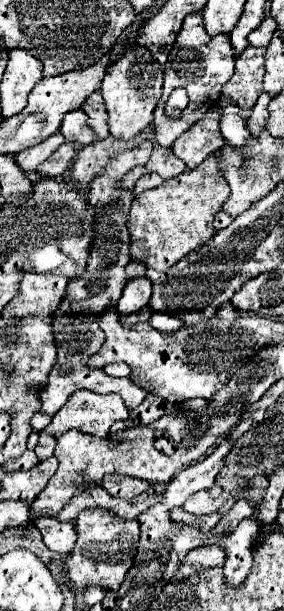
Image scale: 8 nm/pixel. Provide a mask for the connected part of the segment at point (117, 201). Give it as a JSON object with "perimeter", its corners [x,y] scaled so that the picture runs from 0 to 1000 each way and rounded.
{"perimeter":[[[507,231],[465,245],[415,250],[394,257],[394,264],[366,270],[352,290],[324,296],[324,313],[310,313],[310,336],[338,345],[331,394],[324,394],[324,408],[317,408],[317,421],[310,421],[310,434],[296,447],[239,460],[232,486],[211,496],[211,506],[183,516],[183,542],[190,542],[190,555],[204,568],[204,584],[176,607],[169,627],[155,640],[141,643],[148,676],[190,679],[239,656],[239,650],[275,637],[310,637],[352,646],[415,643],[458,673],[479,669],[518,646],[507,637],[493,637],[444,617],[408,620],[373,614],[352,604],[310,604],[303,588],[331,581],[366,561],[366,542],[352,538],[352,512],[366,512],[366,506],[387,506],[415,496],[430,473],[451,463],[444,434],[465,427],[465,421],[458,421],[458,381],[444,378],[444,358],[451,358],[451,342],[465,336],[472,316],[458,309],[423,309],[423,296],[454,278],[514,268],[532,250],[528,231]]]}

